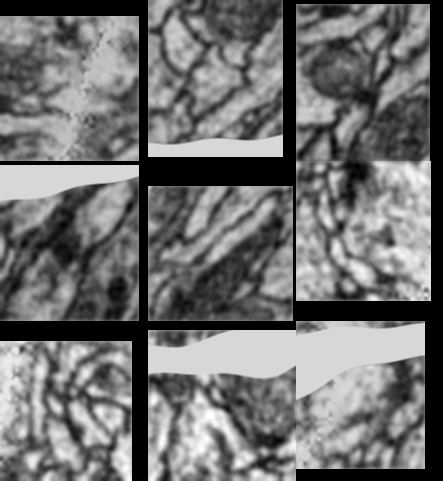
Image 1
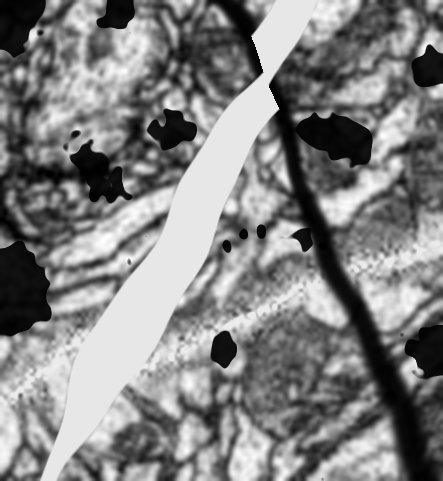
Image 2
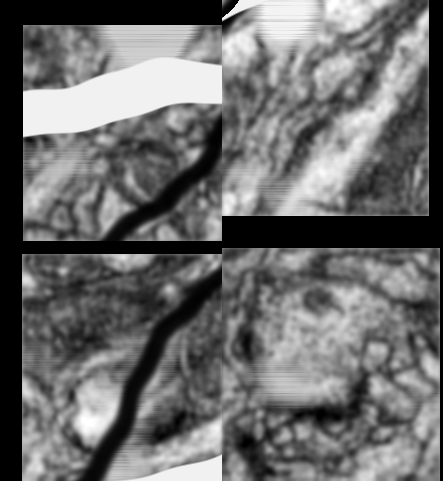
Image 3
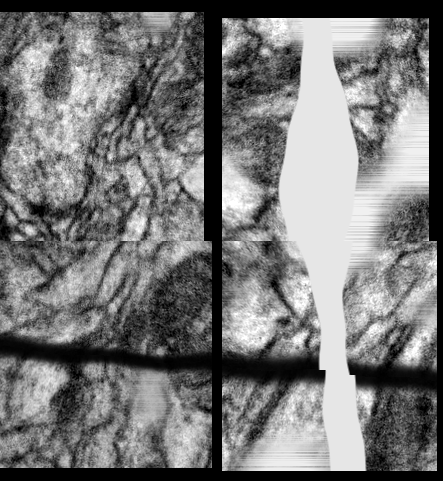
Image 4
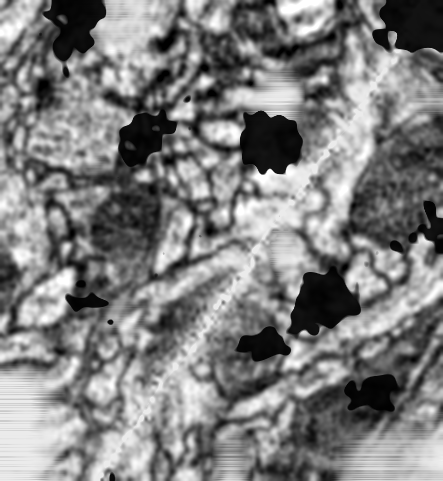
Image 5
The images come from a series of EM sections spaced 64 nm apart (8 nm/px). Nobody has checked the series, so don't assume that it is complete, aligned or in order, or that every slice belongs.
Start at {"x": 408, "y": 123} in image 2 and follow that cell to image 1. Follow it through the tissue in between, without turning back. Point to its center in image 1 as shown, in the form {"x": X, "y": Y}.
{"x": 425, "y": 9}

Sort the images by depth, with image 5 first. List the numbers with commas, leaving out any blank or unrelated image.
5, 1, 4, 2, 3

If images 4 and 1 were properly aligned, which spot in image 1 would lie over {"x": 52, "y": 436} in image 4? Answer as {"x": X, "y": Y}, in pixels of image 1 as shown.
{"x": 378, "y": 430}

